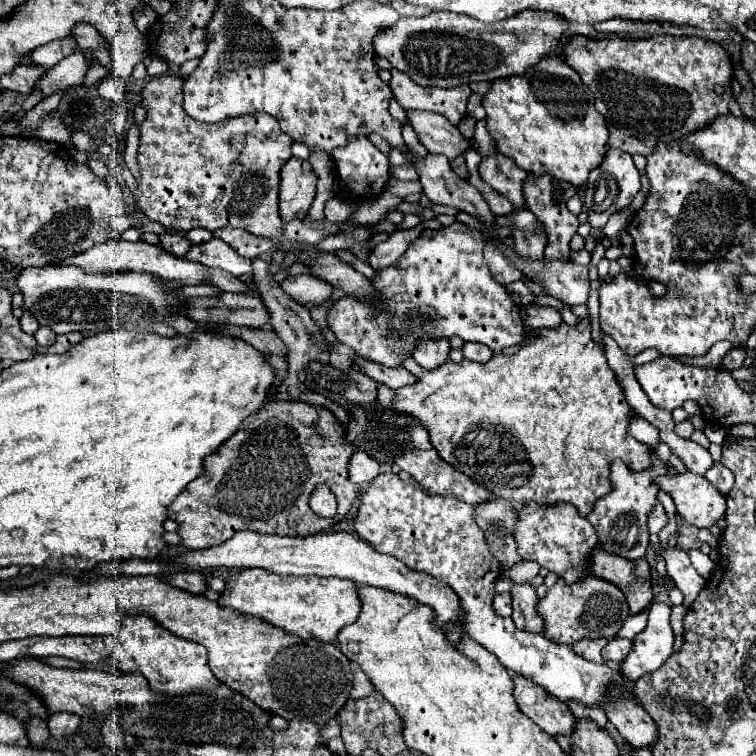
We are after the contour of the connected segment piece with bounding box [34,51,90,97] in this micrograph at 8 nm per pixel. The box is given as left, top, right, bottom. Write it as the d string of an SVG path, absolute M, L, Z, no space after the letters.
M72 53L70 57L62 59L58 65L54 65L52 69L48 69L38 81L36 87L38 91L42 91L44 97L50 97L52 93L60 91L60 89L68 89L72 85L80 85L84 81L84 75L88 71L88 61L84 59L84 53Z

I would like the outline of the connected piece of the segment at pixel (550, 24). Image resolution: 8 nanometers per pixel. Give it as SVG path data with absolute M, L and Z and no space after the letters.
M532 9L496 21L492 27L476 25L476 21L448 11L434 11L424 17L400 17L398 23L374 37L374 51L388 59L398 71L408 73L418 85L456 87L470 81L522 75L526 67L552 53L566 31L566 23L562 23L559 17Z

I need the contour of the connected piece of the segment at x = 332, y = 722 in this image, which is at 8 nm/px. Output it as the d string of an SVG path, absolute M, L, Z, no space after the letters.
M336 717L330 719L322 728L322 735L324 737L324 741L328 743L332 738L340 735L341 727L339 726L339 722Z

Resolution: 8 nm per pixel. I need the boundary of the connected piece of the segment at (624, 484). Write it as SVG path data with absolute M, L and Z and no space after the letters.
M652 449L652 465L646 471L630 471L630 467L626 467L626 463L622 463L622 459L612 463L612 467L610 467L612 491L602 495L594 503L594 509L586 517L592 523L592 527L596 529L596 535L600 539L604 551L620 555L630 561L644 557L644 553L648 549L648 537L650 537L648 515L654 509L656 493L658 493L658 487L654 487L654 477L660 477L664 473L668 473L668 465L664 465L658 459L656 449Z

